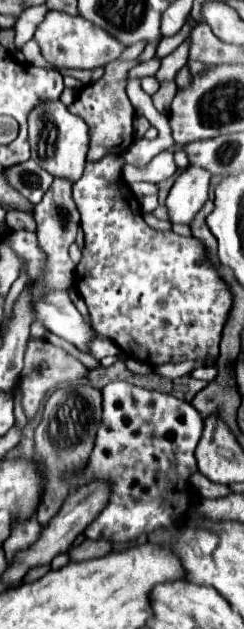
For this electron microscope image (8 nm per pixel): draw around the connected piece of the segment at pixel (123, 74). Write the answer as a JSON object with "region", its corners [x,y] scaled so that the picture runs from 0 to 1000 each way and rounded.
{"region":[[[459,97],[426,107],[426,119],[352,135],[303,157],[295,167],[279,167],[287,180],[311,180],[320,186],[336,186],[361,199],[369,208],[369,237],[361,237],[361,256],[410,256],[410,250],[434,250],[443,243],[492,243],[508,246],[525,240],[525,234],[549,224],[549,205],[541,205],[541,192],[549,192],[549,170],[508,145],[516,138],[516,126],[525,126],[525,113],[541,107],[557,107],[566,97]]]}

